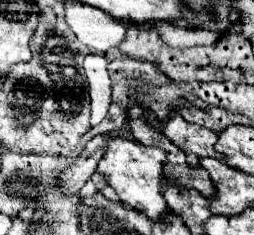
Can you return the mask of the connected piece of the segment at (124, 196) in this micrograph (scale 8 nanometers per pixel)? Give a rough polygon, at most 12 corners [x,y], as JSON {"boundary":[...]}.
{"boundary":[[112,137],[96,171],[150,219],[166,201],[162,151]]}

